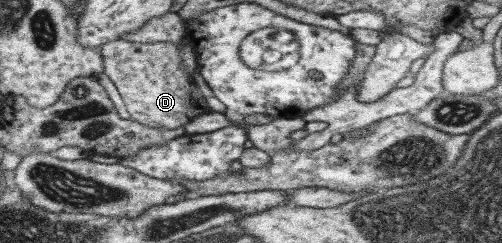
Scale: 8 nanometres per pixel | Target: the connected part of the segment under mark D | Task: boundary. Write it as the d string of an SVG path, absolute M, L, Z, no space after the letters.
M187 36L176 43L157 44L132 43L117 38L100 46L102 73L117 89L129 113L129 120L151 128L169 129L183 126L191 119L211 112L190 75L185 74L183 70L180 48L186 45L189 45Z

